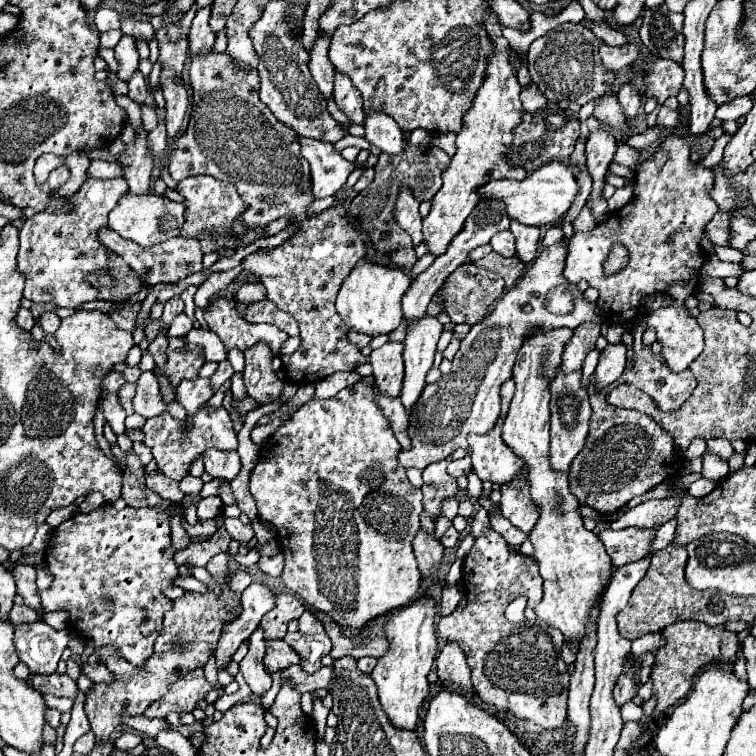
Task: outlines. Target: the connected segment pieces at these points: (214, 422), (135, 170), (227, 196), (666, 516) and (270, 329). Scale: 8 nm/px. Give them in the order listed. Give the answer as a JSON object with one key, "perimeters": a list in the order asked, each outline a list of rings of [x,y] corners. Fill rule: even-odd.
{"perimeters":[[[[199,408],[199,412],[193,416],[193,428],[189,434],[185,434],[185,422],[179,422],[171,418],[171,414],[159,414],[155,418],[147,418],[145,426],[141,428],[145,434],[145,444],[151,446],[153,458],[157,460],[157,466],[173,480],[181,480],[189,472],[189,464],[207,448],[219,448],[219,450],[237,450],[239,440],[237,432],[233,428],[233,422],[229,418],[229,412],[225,408],[217,408],[213,412],[207,412],[205,408]]],[[[141,128],[135,132],[135,144],[127,144],[119,162],[125,166],[125,178],[129,180],[131,194],[149,194],[153,162],[147,158],[147,132]]],[[[189,176],[185,178],[183,182],[177,184],[177,190],[185,196],[187,200],[187,210],[185,210],[185,224],[183,224],[183,230],[181,230],[181,236],[187,236],[187,238],[199,238],[203,240],[203,252],[211,252],[211,250],[219,250],[221,246],[227,246],[227,248],[237,248],[237,236],[233,236],[233,240],[225,242],[225,240],[207,240],[207,238],[201,238],[199,232],[201,230],[215,230],[217,234],[225,236],[225,234],[231,234],[231,226],[233,226],[233,220],[245,210],[245,204],[243,200],[239,198],[239,192],[237,188],[231,184],[231,182],[221,182],[221,180],[215,180],[211,176]]],[[[675,486],[675,490],[665,498],[663,502],[659,500],[649,500],[633,510],[625,512],[619,520],[613,520],[609,526],[613,530],[623,530],[623,528],[637,528],[637,530],[659,530],[665,522],[675,518],[677,508],[679,508],[679,492],[687,492],[685,486]]],[[[223,296],[213,298],[209,302],[209,306],[203,308],[203,316],[205,316],[207,326],[225,344],[225,350],[237,348],[237,350],[245,352],[247,348],[255,346],[257,342],[265,342],[271,348],[273,356],[277,356],[283,342],[289,338],[277,326],[247,322],[239,314],[237,302],[233,298],[223,298]]]]}

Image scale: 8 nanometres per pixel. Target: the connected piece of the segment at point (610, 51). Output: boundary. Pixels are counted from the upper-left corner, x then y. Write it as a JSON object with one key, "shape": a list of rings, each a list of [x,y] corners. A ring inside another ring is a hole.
{"shape":[[[599,40],[599,56],[603,68],[611,72],[619,72],[625,66],[631,66],[639,58],[639,48],[635,44],[627,44],[621,48],[607,46],[603,40]]]}

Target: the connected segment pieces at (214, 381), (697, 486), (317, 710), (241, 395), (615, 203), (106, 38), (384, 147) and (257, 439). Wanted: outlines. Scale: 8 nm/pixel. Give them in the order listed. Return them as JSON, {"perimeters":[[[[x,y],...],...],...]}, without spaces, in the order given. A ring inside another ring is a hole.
{"perimeters":[[[[221,362],[219,368],[215,370],[215,374],[211,376],[211,388],[213,388],[213,390],[219,390],[231,376],[233,376],[231,364],[229,364],[229,362]]],[[[702,477],[690,484],[688,487],[688,493],[691,494],[691,496],[701,498],[711,493],[711,491],[714,490],[715,486],[716,482],[712,482],[705,477]]],[[[314,692],[312,693],[312,698],[313,698],[312,718],[313,720],[315,720],[315,730],[317,730],[317,738],[323,738],[325,729],[327,727],[326,719],[330,710],[323,706],[321,699],[317,698]]],[[[235,374],[231,378],[231,392],[237,400],[245,400],[247,398],[247,392],[245,392],[245,386],[243,386],[243,376],[241,374]]],[[[631,186],[617,188],[617,190],[615,190],[615,194],[607,200],[607,202],[609,202],[609,210],[611,210],[611,212],[615,212],[617,208],[623,208],[623,206],[631,200],[631,196],[633,196],[633,188],[631,188]]],[[[109,30],[109,32],[103,32],[101,34],[101,48],[115,48],[117,46],[117,42],[119,42],[119,38],[121,38],[121,30]]],[[[371,112],[365,116],[365,138],[387,154],[401,154],[405,148],[403,130],[387,114]]],[[[275,420],[275,422],[271,422],[269,426],[255,426],[253,430],[251,430],[251,440],[258,445],[263,446],[265,444],[265,440],[279,428],[279,420]]]]}

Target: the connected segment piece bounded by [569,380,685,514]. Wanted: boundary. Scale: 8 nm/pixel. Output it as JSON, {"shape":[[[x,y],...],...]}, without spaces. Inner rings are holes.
{"shape":[[[593,380],[589,388],[589,400],[593,408],[591,424],[589,424],[589,436],[585,442],[585,448],[575,456],[575,462],[571,462],[571,472],[569,472],[569,488],[571,494],[579,500],[579,504],[587,504],[595,508],[601,514],[611,514],[619,510],[621,506],[627,504],[633,496],[645,494],[647,490],[655,488],[669,476],[675,476],[683,466],[685,466],[685,456],[679,454],[679,448],[675,444],[675,438],[665,432],[651,416],[637,412],[637,410],[627,410],[627,408],[617,408],[611,406],[603,392],[593,390]]]}

